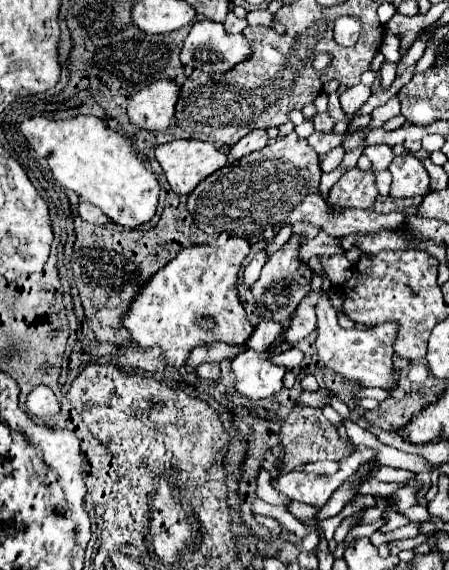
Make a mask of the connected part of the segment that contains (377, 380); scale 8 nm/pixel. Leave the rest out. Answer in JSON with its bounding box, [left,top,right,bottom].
[316,279,398,387]

